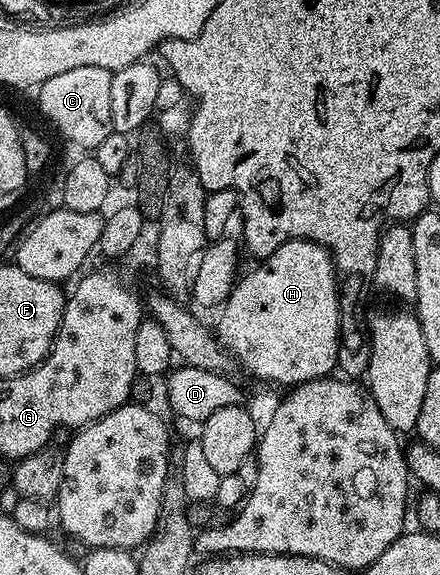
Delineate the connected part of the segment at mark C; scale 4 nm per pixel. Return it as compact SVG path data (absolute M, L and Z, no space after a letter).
M80 65L56 77L48 77L37 88L38 107L42 115L67 139L78 147L93 149L114 130L112 125L112 77L114 72L100 65Z

